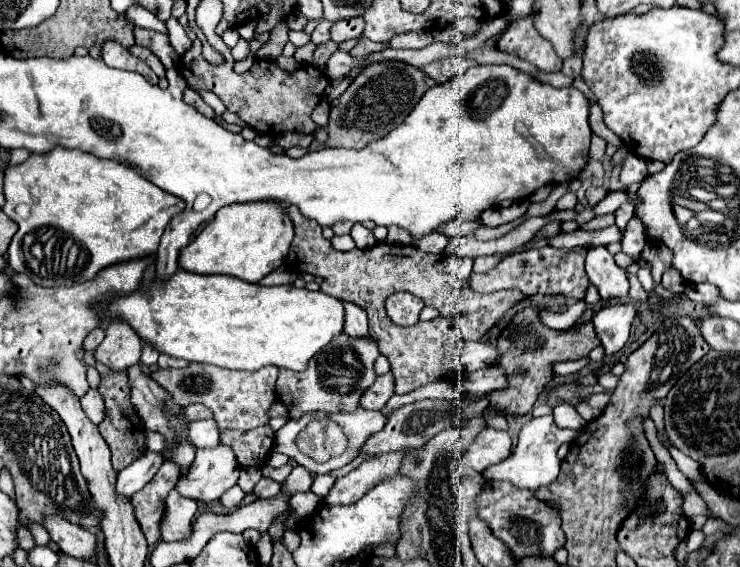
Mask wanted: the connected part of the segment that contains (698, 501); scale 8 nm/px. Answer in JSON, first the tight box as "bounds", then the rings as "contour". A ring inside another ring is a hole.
{"bounds":[682,494,710,518],"contour":[[[682,494],[684,496],[684,514],[686,516],[706,516],[710,518],[708,506],[704,504],[704,500],[698,494]]]}

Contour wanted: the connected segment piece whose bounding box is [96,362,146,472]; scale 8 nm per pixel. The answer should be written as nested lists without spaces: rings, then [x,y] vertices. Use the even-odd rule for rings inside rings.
[[[96,362],[96,370],[100,372],[100,386],[98,392],[104,398],[106,404],[106,420],[98,426],[100,434],[104,436],[106,444],[112,450],[112,466],[116,472],[120,472],[122,468],[126,468],[128,464],[132,464],[134,460],[138,460],[144,452],[146,452],[146,444],[144,444],[144,424],[138,418],[138,412],[134,408],[134,404],[130,402],[130,384],[128,384],[128,372],[114,372],[112,368],[102,366],[100,362]]]

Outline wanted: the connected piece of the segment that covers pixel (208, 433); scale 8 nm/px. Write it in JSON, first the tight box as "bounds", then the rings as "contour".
{"bounds":[188,420,220,448],"contour":[[[198,420],[190,424],[190,432],[188,432],[188,440],[198,446],[198,448],[208,448],[212,442],[217,440],[217,445],[220,442],[220,434],[216,428],[214,420]]]}

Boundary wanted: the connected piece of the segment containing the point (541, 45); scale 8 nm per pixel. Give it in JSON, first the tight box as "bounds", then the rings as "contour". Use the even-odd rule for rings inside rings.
{"bounds":[496,18,562,72],"contour":[[[532,18],[512,22],[496,46],[534,64],[540,72],[560,72],[562,68],[562,60],[556,56],[552,44],[536,32]]]}

